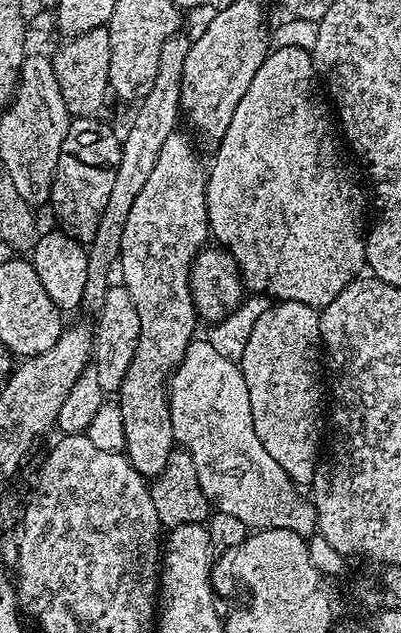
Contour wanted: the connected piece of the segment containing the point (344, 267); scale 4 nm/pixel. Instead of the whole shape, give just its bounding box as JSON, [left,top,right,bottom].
[205,46,367,310]

